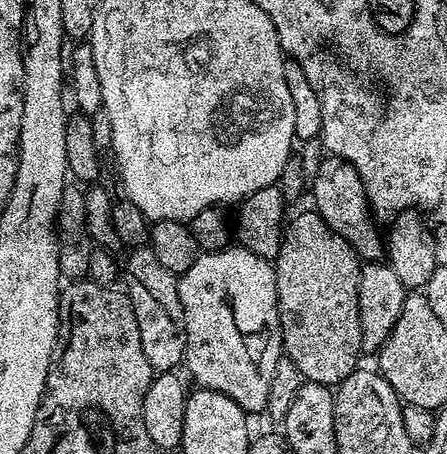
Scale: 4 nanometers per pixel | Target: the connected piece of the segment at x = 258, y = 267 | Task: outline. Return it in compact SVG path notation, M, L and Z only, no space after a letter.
M231 246L219 252L204 252L198 255L196 262L188 266L186 272L178 276L178 293L180 294L180 306L184 310L184 326L186 327L186 359L184 368L190 371L190 376L197 387L216 390L220 394L228 394L236 406L240 406L247 414L261 413L268 402L268 390L272 390L272 374L276 374L276 362L282 357L282 327L278 317L278 295L276 294L276 274L274 265L269 260L252 254L252 250L241 246Z

